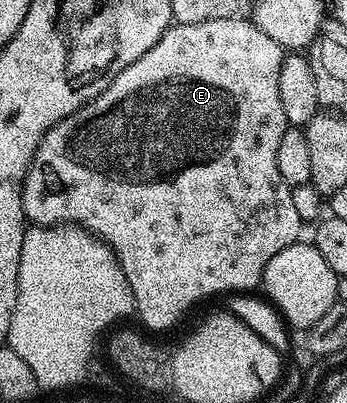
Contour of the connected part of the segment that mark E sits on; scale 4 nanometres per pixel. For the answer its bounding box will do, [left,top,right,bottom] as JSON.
[22,16,304,332]

